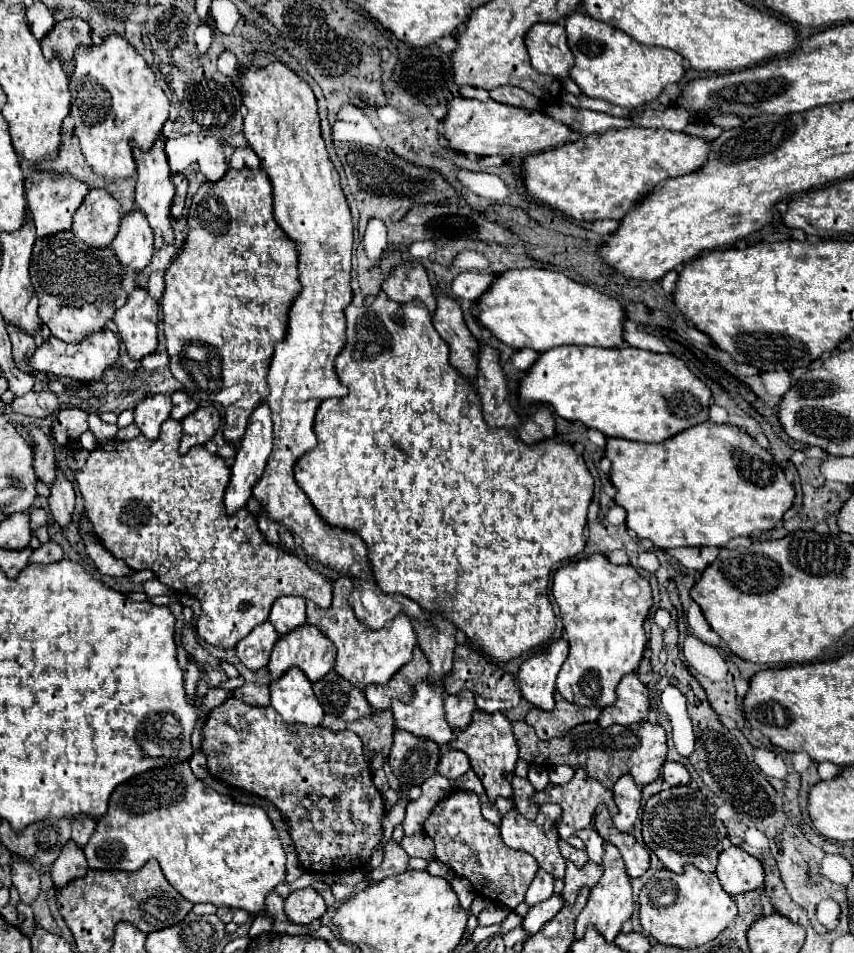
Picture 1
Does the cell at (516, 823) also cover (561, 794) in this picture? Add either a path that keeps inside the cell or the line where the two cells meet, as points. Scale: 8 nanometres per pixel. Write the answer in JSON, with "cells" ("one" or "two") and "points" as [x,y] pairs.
{"cells":"two","points":[[539,805],[546,804],[546,802],[555,802],[562,808],[562,817],[557,823],[559,839]]}

